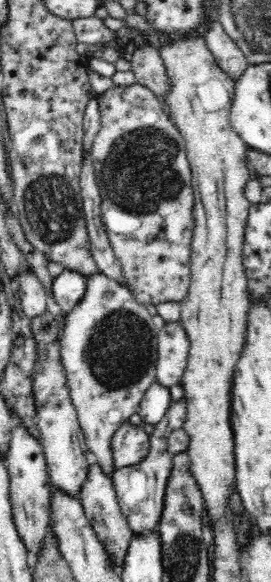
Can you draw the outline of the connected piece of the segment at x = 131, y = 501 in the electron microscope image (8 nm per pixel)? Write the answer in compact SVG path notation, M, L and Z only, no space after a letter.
M185 400L171 402L166 415L154 425L153 432L149 435L148 456L134 466L122 467L111 478L117 492L119 508L133 535L156 531L160 524L166 487L173 469L173 457L168 451L167 439L175 429L183 427L184 421L186 421Z

